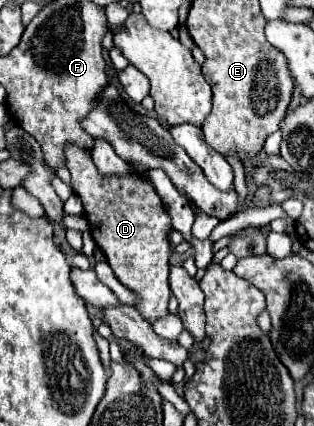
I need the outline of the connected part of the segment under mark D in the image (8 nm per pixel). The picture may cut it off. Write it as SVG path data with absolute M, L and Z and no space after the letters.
M75 143L65 145L65 165L71 171L71 187L83 203L91 235L105 253L115 277L139 295L137 309L141 309L141 315L149 323L167 315L167 301L171 295L169 257L173 251L169 233L173 227L153 183L137 173L101 175L93 165L91 151Z

